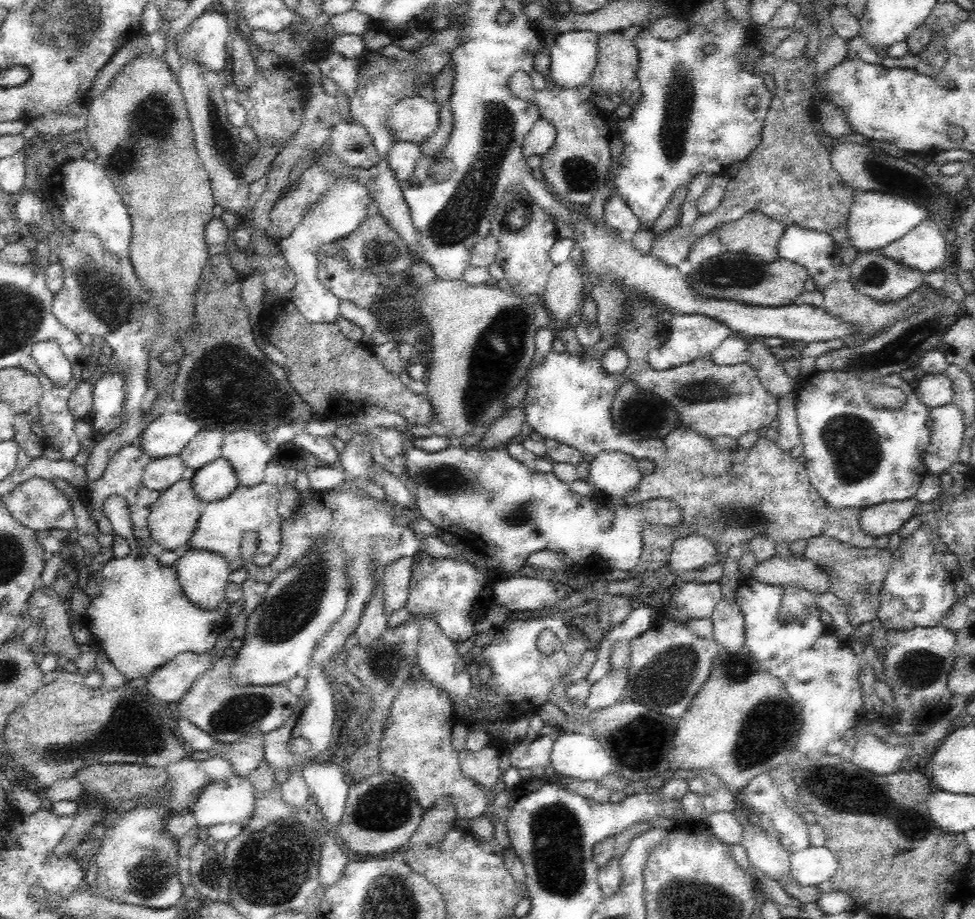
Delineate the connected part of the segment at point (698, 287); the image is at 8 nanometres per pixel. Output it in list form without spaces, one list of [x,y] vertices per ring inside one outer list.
[[[724,251],[718,256],[708,258],[706,262],[702,262],[698,266],[698,270],[692,270],[690,276],[686,276],[690,280],[690,287],[694,292],[698,292],[700,296],[710,296],[716,300],[736,300],[736,302],[744,302],[744,304],[754,304],[755,307],[770,305],[788,305],[798,301],[799,295],[804,292],[804,282],[809,279],[806,268],[801,264],[784,260],[778,257],[774,262],[766,266],[762,260],[758,260],[756,256],[736,251]]]

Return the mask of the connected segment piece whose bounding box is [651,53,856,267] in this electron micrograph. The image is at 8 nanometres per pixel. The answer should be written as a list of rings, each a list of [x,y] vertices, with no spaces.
[[[763,53],[755,66],[759,71],[770,74],[776,85],[762,127],[760,144],[741,162],[738,172],[730,179],[725,197],[714,212],[702,214],[687,227],[674,225],[655,237],[651,253],[668,266],[677,267],[680,262],[686,261],[692,245],[700,237],[753,211],[762,212],[785,226],[798,224],[820,232],[830,233],[833,228],[846,225],[856,190],[850,188],[834,170],[829,144],[818,140],[814,133],[817,117],[813,100],[816,93],[813,57],[805,53],[782,60],[773,54]]]

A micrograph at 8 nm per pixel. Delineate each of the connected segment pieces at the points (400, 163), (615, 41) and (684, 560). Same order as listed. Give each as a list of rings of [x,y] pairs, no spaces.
[[[396,140],[386,154],[386,161],[399,181],[410,180],[420,156],[422,152],[418,143]]]
[[[606,32],[606,34],[599,35],[597,64],[589,83],[593,94],[607,97],[610,94],[619,94],[623,91],[630,81],[637,79],[638,56],[638,49],[624,32]]]
[[[692,533],[680,537],[672,546],[669,566],[676,571],[702,569],[719,558],[717,546],[703,534]]]

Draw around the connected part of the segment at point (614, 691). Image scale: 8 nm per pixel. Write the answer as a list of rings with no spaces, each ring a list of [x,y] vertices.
[[[611,668],[598,682],[591,684],[590,696],[584,708],[600,710],[624,695],[629,676],[627,668]]]

